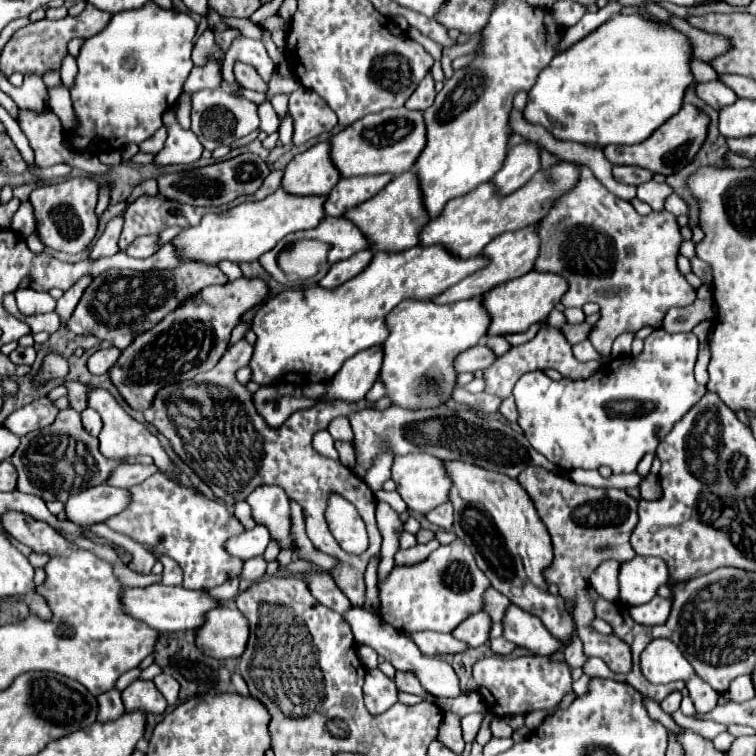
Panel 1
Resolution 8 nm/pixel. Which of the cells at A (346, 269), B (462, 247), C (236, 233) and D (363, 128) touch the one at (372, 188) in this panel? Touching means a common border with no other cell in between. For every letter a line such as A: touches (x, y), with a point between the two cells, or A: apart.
A: apart
B: apart
C: touches (324, 204)
D: touches (369, 175)

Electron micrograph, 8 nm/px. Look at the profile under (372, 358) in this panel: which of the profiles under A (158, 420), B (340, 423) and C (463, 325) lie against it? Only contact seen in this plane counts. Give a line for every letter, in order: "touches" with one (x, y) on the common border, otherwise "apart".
A: touches (343, 399)
B: apart
C: touches (382, 361)

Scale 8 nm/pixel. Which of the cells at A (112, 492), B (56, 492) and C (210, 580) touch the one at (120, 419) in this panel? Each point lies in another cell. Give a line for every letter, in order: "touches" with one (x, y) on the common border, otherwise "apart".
A: apart
B: touches (104, 455)
C: touches (167, 477)

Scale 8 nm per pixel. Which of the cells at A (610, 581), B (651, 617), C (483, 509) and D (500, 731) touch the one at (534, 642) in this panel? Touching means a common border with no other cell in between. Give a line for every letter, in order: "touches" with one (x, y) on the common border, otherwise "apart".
A: apart
B: apart
C: touches (541, 623)
D: apart

